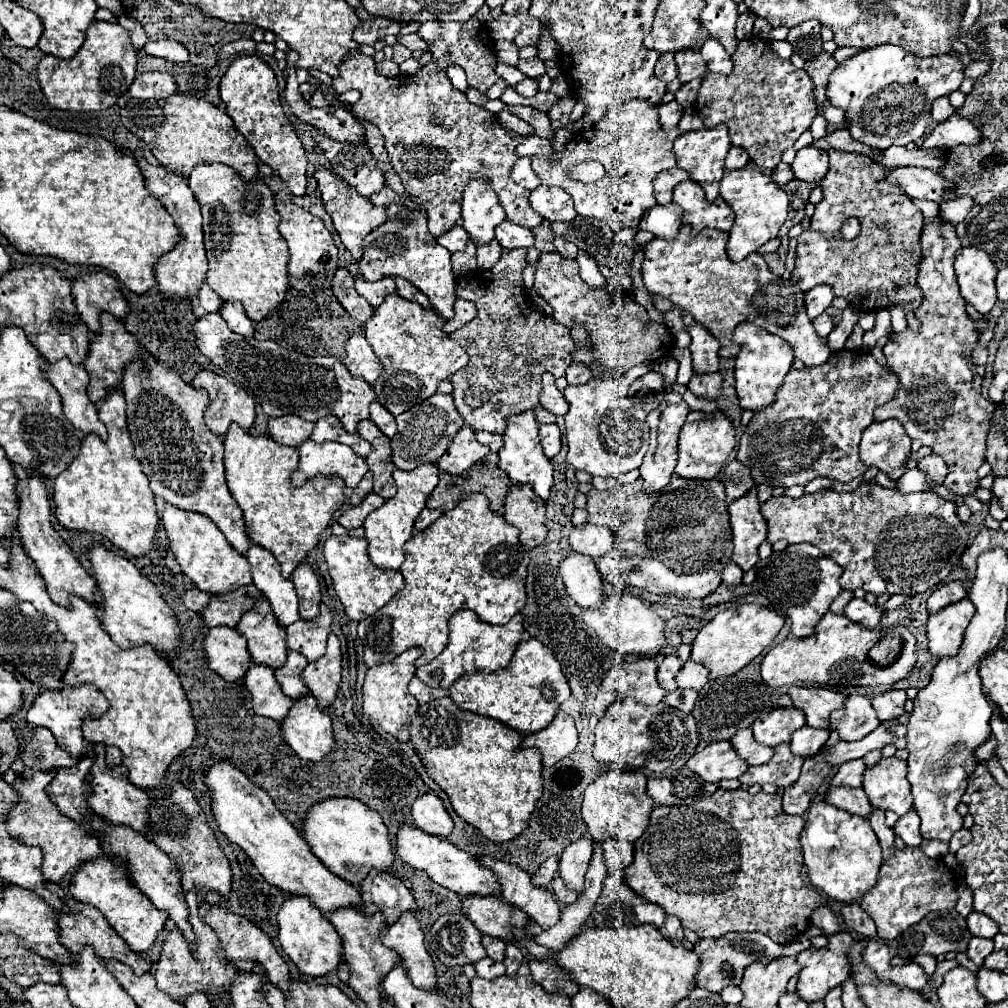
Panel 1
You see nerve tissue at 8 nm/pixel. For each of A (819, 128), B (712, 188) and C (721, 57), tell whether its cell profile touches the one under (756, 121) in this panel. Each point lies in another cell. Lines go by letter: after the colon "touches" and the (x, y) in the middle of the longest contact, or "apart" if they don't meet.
A: touches (813, 119)
B: touches (727, 128)
C: touches (720, 72)

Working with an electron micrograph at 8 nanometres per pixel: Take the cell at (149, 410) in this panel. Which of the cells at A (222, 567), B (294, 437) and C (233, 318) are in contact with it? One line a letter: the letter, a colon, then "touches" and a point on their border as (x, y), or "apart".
A: touches (211, 520)
B: apart
C: apart

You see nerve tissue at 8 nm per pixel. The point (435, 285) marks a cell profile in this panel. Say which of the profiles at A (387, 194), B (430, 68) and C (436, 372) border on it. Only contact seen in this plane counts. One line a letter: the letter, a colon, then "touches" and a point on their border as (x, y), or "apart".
A: touches (393, 203)
B: touches (427, 226)
C: touches (437, 314)

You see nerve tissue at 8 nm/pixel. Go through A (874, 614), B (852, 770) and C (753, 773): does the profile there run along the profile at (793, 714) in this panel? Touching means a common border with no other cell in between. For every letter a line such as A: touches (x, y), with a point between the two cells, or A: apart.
A: apart
B: apart
C: touches (780, 744)

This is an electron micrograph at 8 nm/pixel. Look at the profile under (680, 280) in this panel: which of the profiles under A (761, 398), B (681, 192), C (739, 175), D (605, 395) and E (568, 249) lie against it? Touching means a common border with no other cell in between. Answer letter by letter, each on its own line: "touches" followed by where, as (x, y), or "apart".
A: touches (765, 330)
B: touches (704, 228)
C: touches (730, 256)
D: apart
E: apart

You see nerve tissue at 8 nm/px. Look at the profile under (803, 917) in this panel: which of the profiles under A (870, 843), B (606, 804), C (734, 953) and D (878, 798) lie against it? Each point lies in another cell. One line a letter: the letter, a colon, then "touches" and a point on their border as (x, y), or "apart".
A: touches (806, 868)
B: touches (647, 825)
C: touches (771, 938)
D: apart

